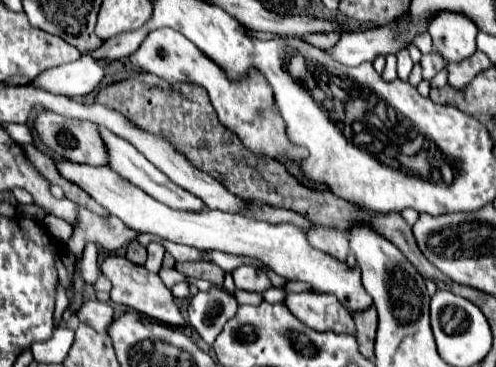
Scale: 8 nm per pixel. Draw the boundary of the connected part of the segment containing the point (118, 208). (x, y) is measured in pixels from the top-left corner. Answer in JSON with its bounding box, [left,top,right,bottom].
[56,160,372,312]

